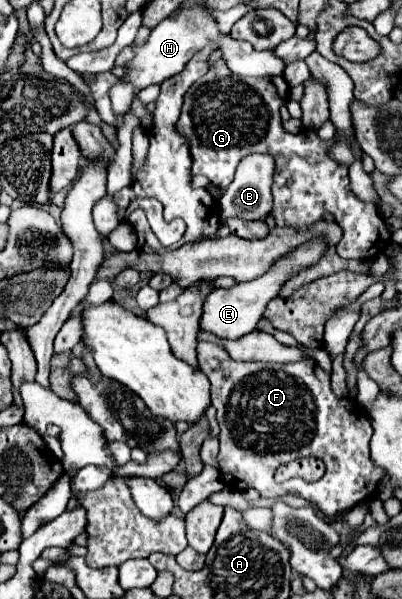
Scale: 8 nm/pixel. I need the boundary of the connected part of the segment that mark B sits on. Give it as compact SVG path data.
M247 155L235 171L233 183L223 191L219 201L221 217L241 217L241 219L263 219L273 207L273 173L275 173L275 159L271 155Z

